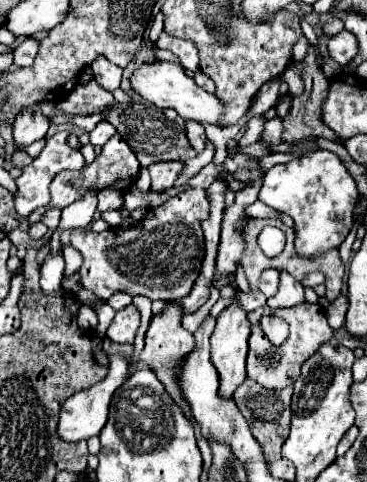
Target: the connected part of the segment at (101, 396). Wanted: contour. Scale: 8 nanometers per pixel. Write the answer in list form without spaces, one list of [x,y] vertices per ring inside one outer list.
[[[109,355],[109,359],[111,359],[111,367],[109,367],[107,377],[101,383],[97,383],[95,387],[89,387],[89,389],[83,389],[83,391],[75,393],[73,397],[69,397],[63,403],[61,413],[59,413],[59,425],[57,425],[57,433],[59,433],[59,437],[63,441],[77,443],[81,439],[95,437],[95,435],[99,435],[99,431],[107,423],[107,413],[109,413],[111,397],[113,397],[115,389],[121,387],[121,383],[127,379],[127,361],[125,361],[125,357]]]

